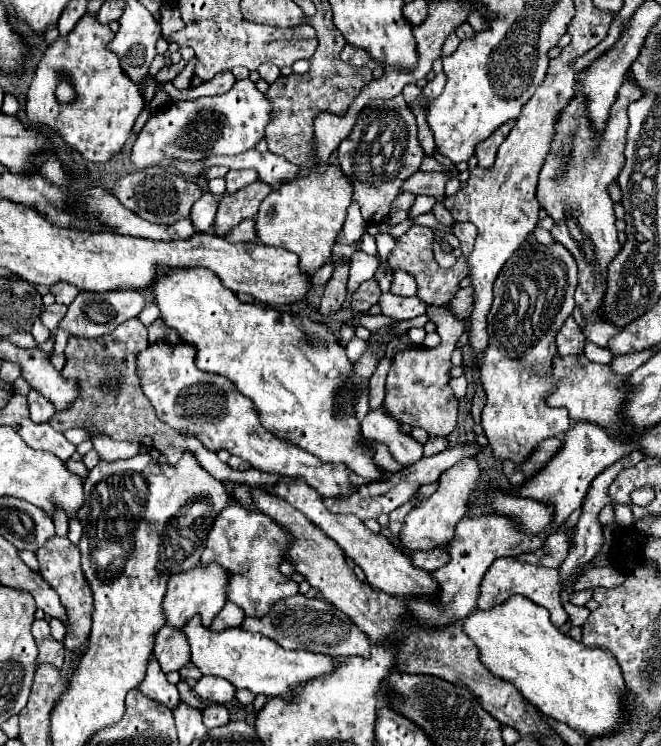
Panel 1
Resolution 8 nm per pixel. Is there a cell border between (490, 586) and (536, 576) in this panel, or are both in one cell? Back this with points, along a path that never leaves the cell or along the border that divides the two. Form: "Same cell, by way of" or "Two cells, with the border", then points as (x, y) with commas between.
Same cell, by way of (503, 575), (519, 577)

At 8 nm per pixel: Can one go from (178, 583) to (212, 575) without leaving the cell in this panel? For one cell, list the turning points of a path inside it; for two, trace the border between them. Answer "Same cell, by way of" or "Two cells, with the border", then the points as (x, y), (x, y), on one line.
Same cell, by way of (195, 582)

